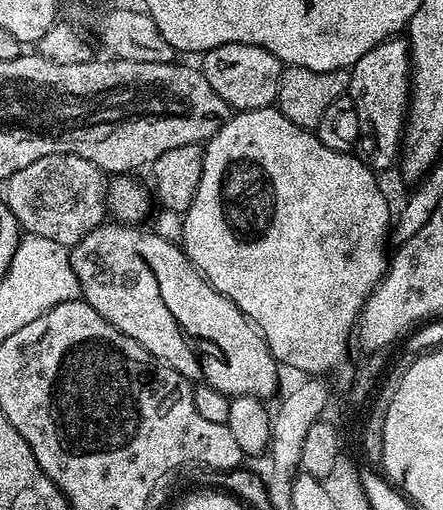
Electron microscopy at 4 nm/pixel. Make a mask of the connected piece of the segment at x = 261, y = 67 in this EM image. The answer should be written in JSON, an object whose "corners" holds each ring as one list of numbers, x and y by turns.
{"corners":[[220,44,220,48,212,48,201,55,200,69,212,92,220,96,229,104,231,111,241,112,243,110,259,110,265,106,274,106,278,100,278,89,280,88,280,76,282,75,283,62,272,52,260,48,256,44]]}

